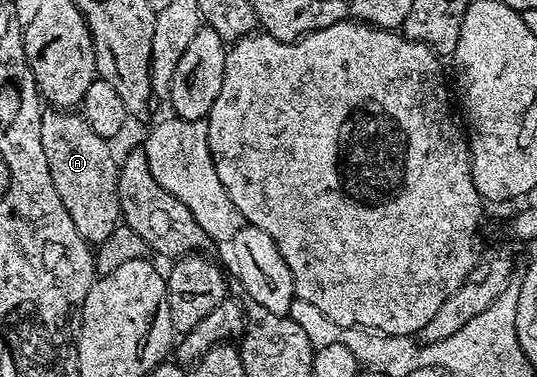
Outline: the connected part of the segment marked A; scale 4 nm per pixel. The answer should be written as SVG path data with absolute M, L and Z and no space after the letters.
M47 111L44 112L41 123L41 147L45 147L45 160L49 163L49 175L53 175L53 187L57 187L57 195L61 195L61 203L65 203L65 211L69 211L69 219L73 219L73 227L77 229L77 235L81 235L92 246L99 246L102 241L109 239L109 235L121 221L119 216L119 171L117 162L110 157L108 142L101 135L97 135L97 131L93 131L93 127L89 127L89 123L85 123L85 119L78 112Z

